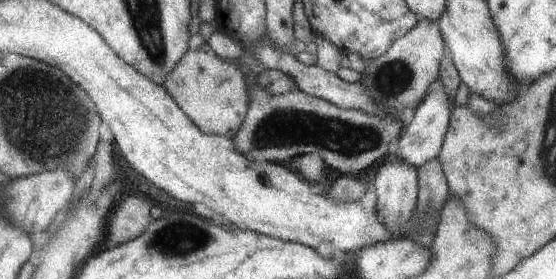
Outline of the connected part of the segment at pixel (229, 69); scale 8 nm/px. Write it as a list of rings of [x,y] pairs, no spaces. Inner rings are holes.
[[[207,42],[198,49],[187,52],[177,68],[167,76],[163,86],[204,133],[229,136],[231,139],[242,127],[252,100],[245,87],[247,80],[240,63],[217,57]]]

